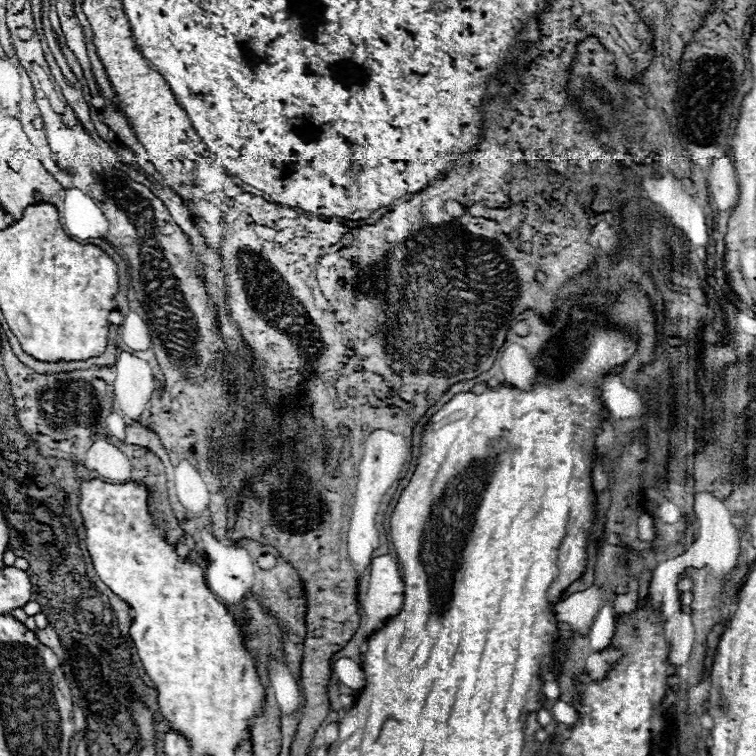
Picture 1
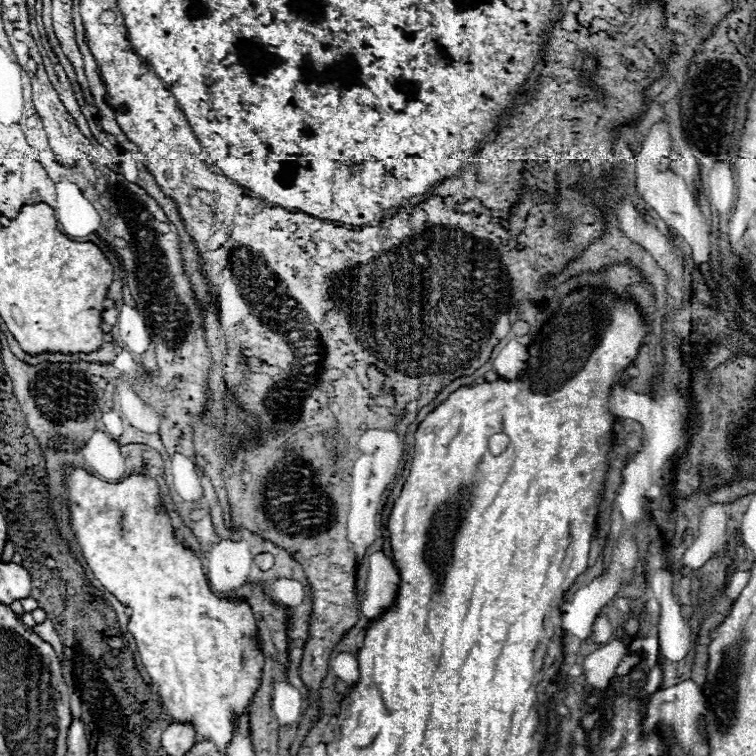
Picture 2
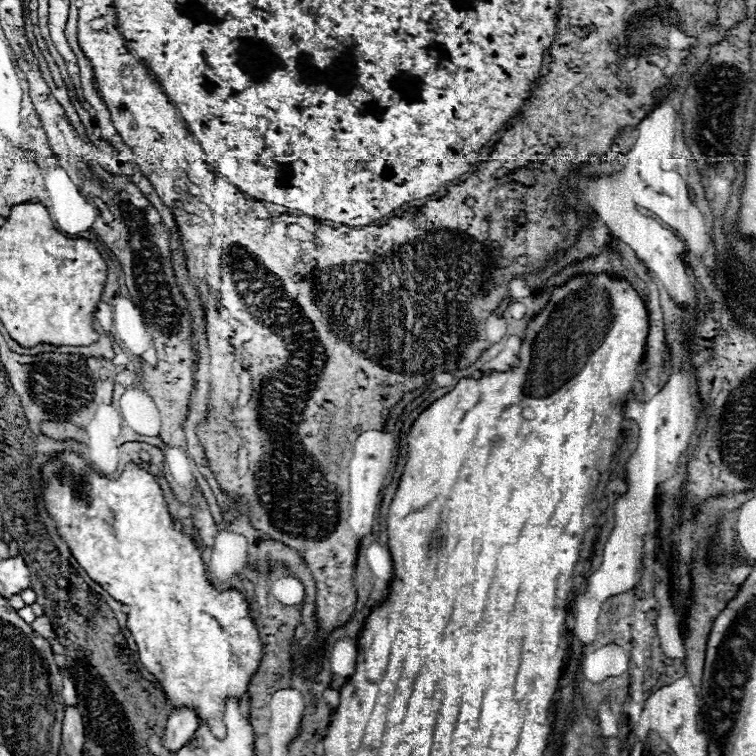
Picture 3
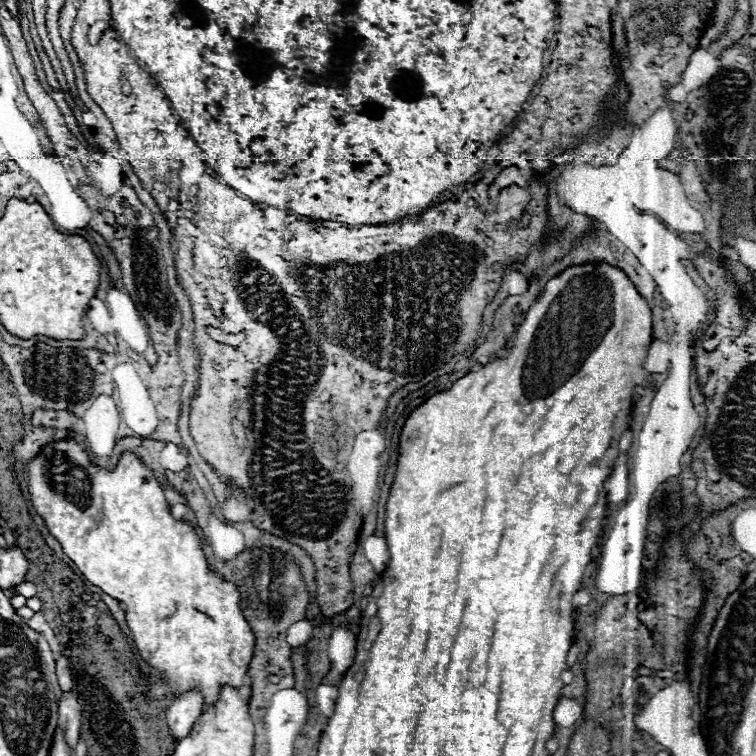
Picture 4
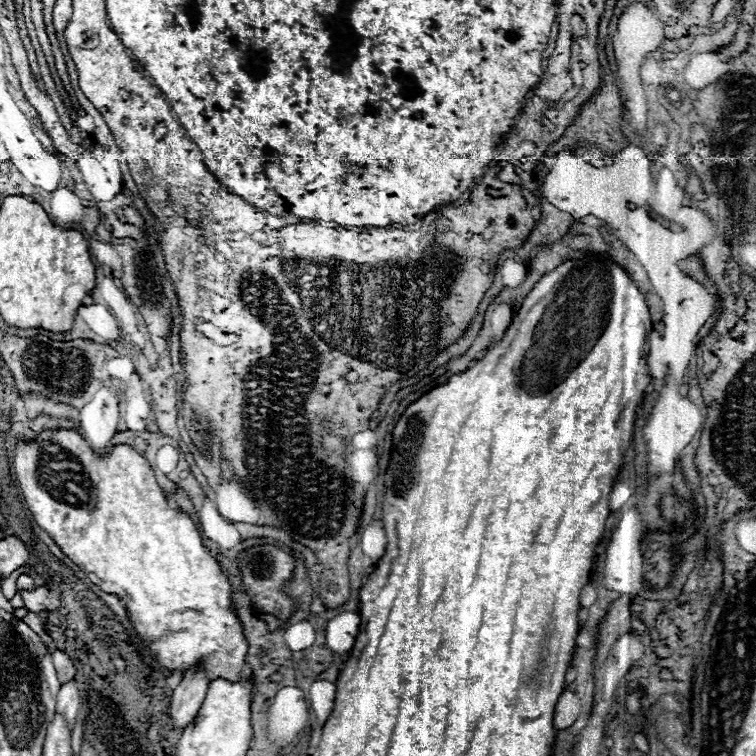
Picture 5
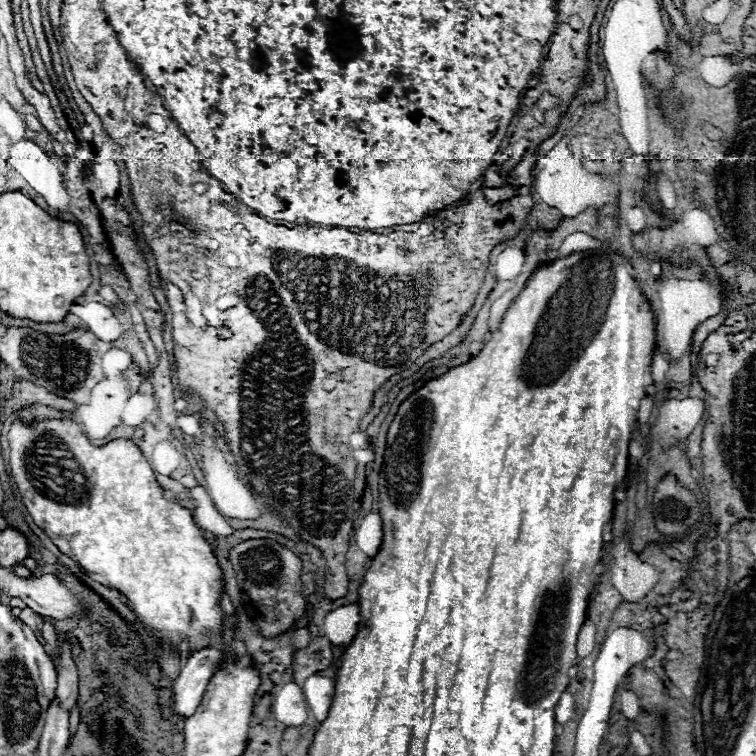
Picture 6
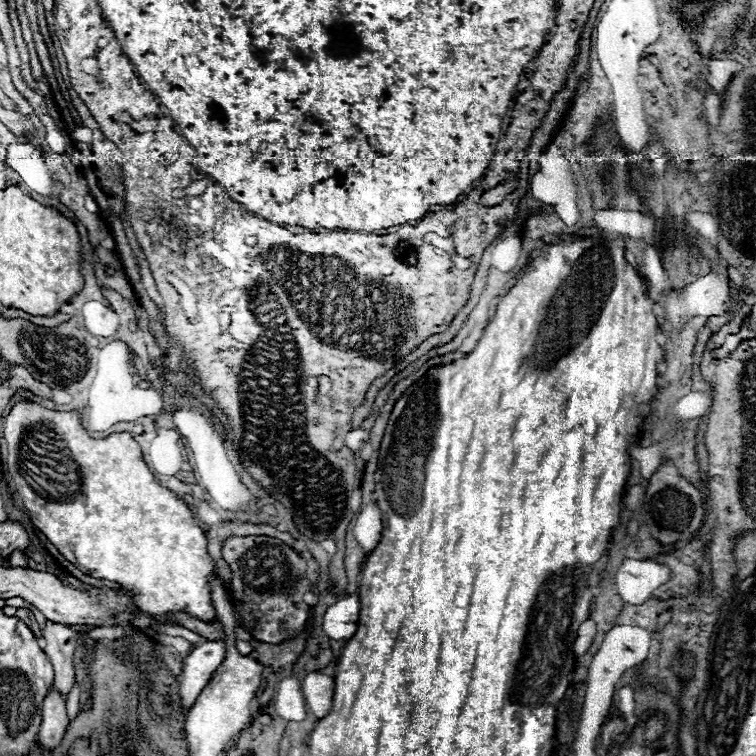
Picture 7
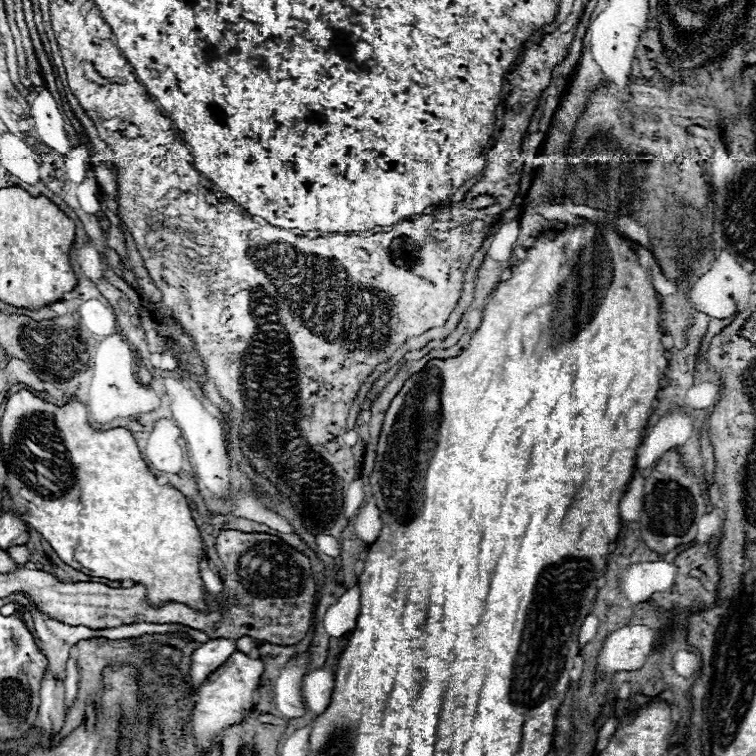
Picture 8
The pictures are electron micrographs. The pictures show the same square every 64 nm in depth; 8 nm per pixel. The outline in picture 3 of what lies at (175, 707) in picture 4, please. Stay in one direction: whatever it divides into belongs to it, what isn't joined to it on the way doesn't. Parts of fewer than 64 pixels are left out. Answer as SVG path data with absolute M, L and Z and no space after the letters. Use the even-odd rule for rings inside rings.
M184 706L180 710L172 710L168 716L168 726L166 726L166 734L164 734L164 746L172 752L178 752L178 748L182 748L182 744L190 742L196 728L198 728L198 714Z

